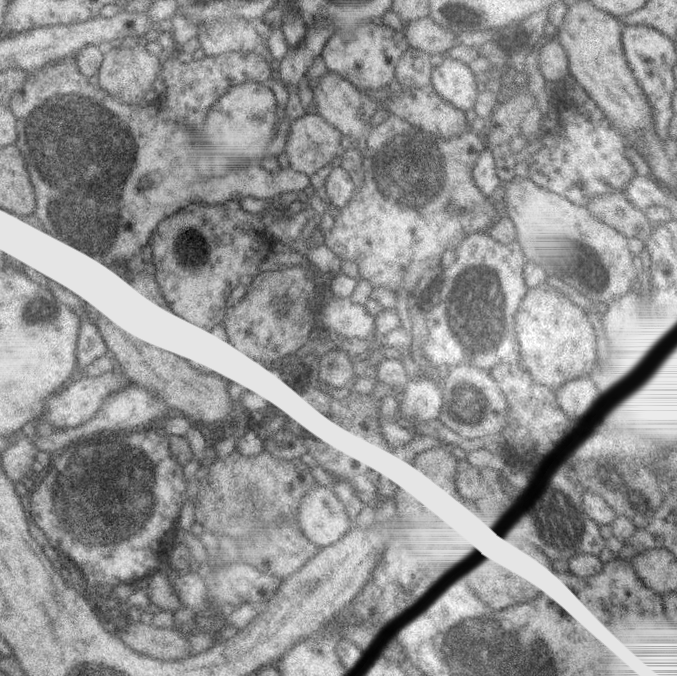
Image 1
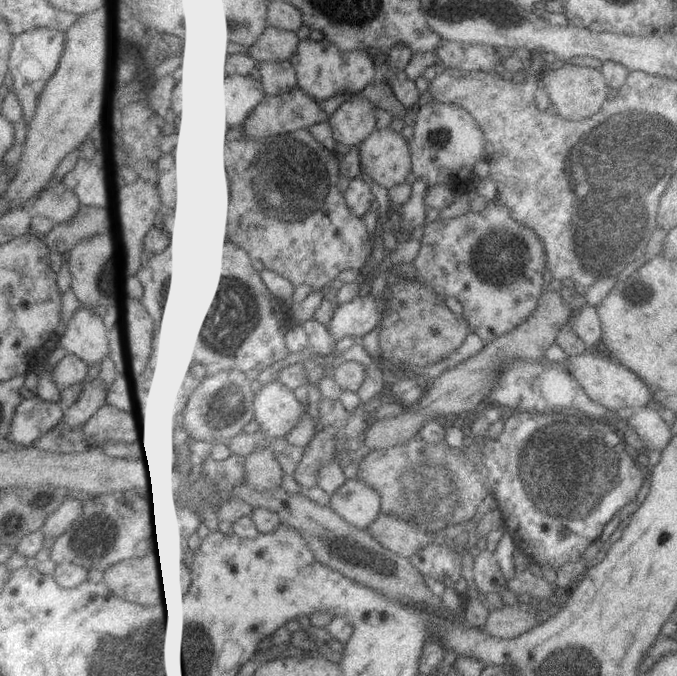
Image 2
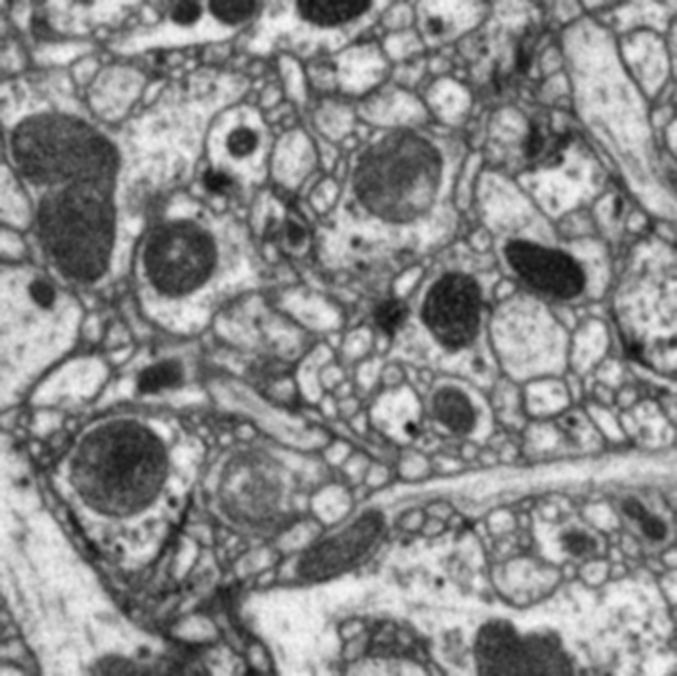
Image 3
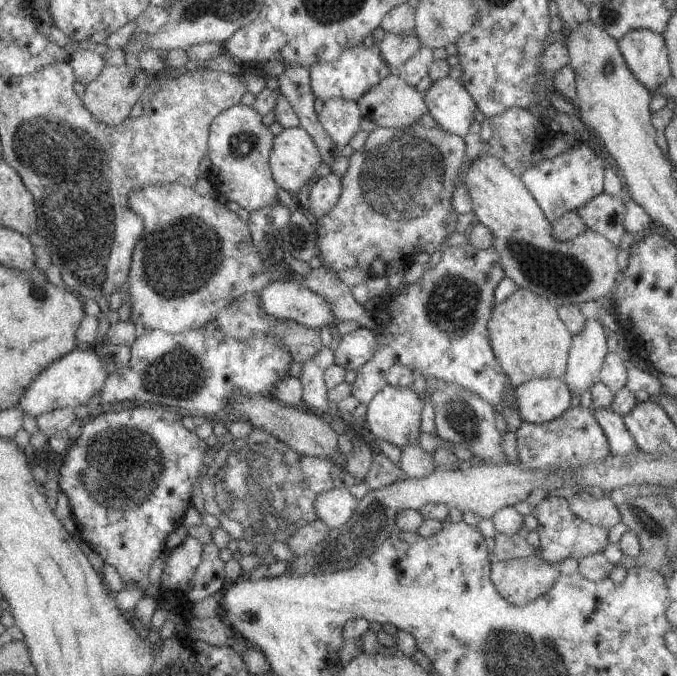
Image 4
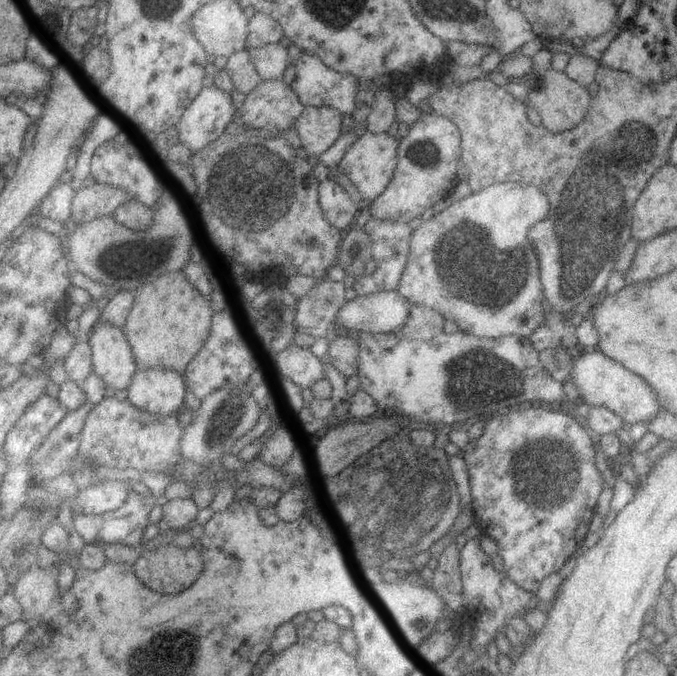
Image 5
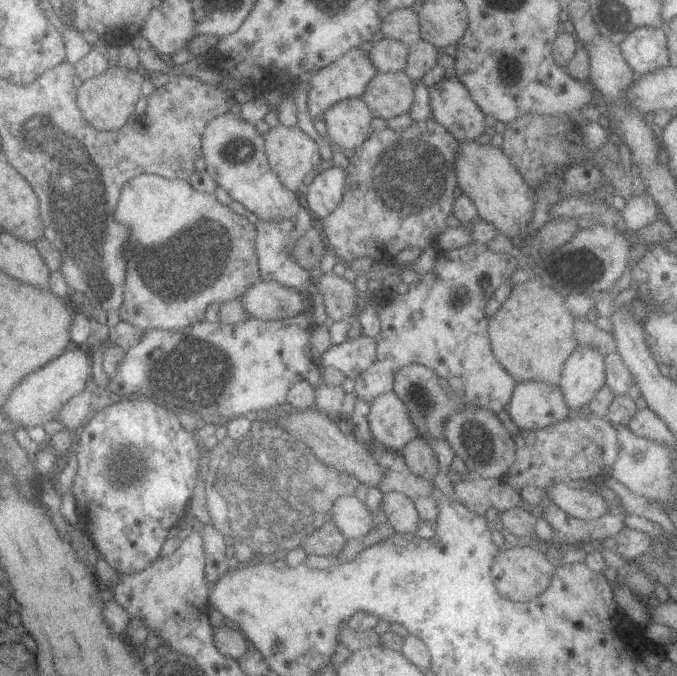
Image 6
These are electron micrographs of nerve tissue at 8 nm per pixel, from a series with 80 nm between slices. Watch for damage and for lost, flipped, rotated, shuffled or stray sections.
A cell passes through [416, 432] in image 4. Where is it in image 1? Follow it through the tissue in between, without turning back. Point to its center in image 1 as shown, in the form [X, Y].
[422, 397]

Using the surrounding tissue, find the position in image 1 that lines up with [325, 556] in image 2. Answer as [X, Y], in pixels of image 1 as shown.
[364, 579]

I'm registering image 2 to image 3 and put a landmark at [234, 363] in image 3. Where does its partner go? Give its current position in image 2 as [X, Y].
[444, 364]

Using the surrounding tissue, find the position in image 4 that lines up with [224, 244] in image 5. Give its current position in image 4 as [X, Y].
[429, 230]

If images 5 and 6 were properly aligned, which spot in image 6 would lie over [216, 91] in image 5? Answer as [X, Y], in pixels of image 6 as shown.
[444, 81]

